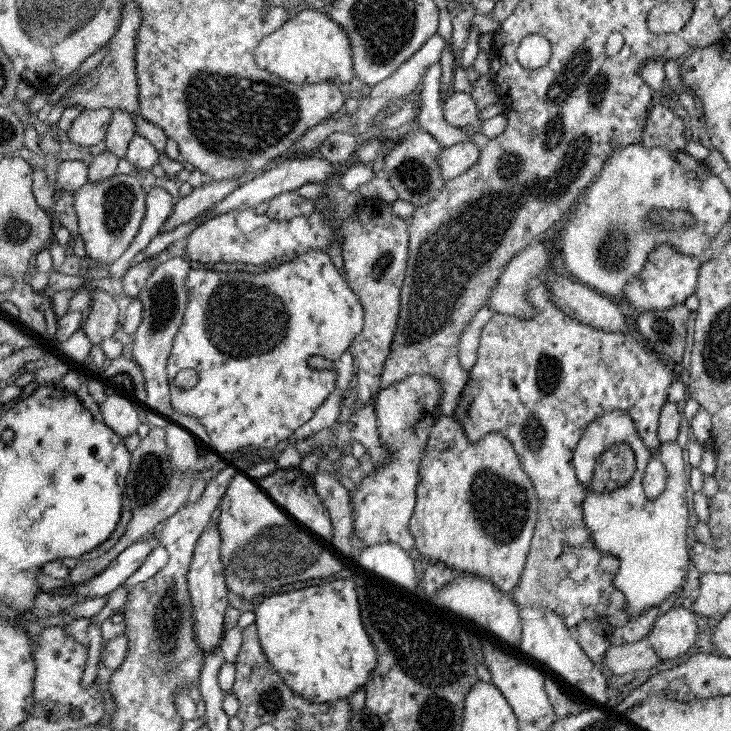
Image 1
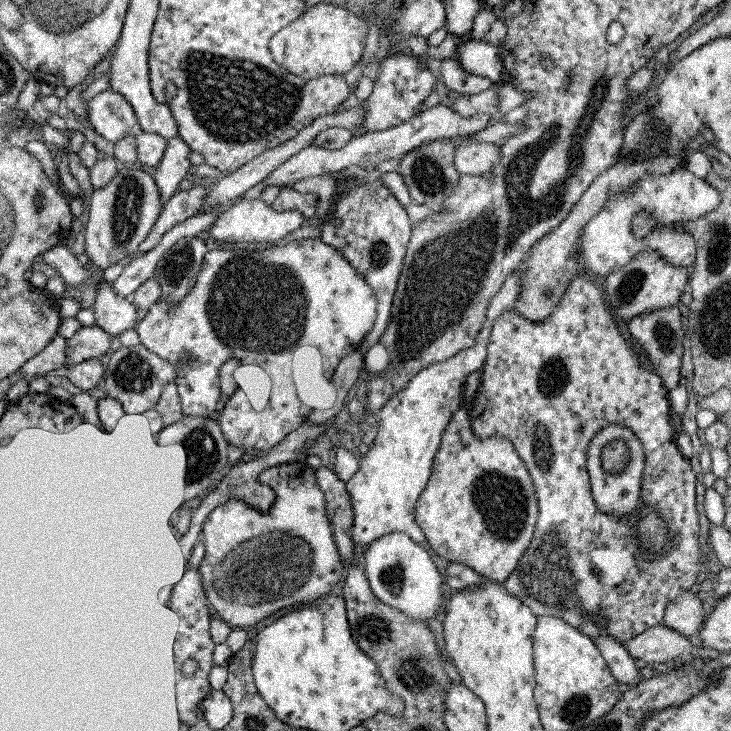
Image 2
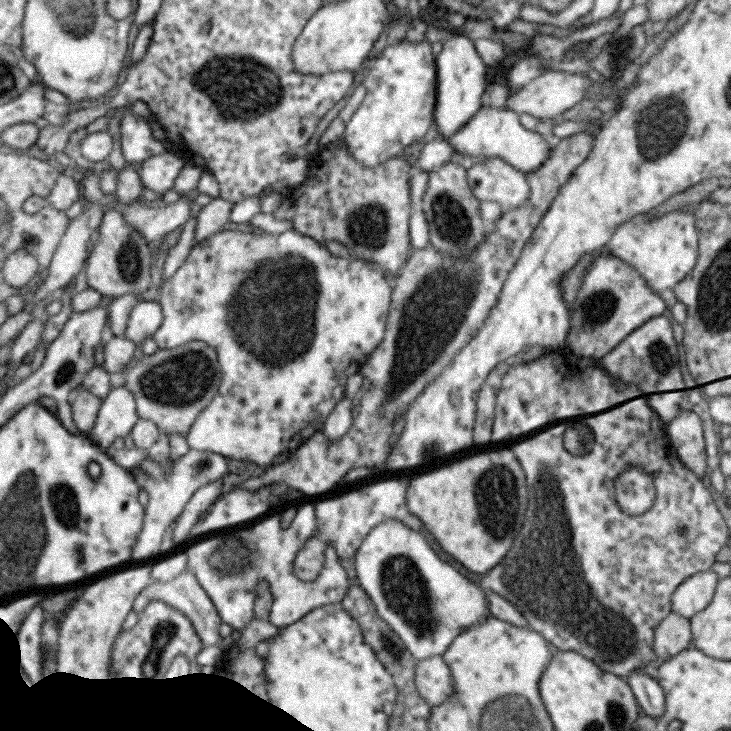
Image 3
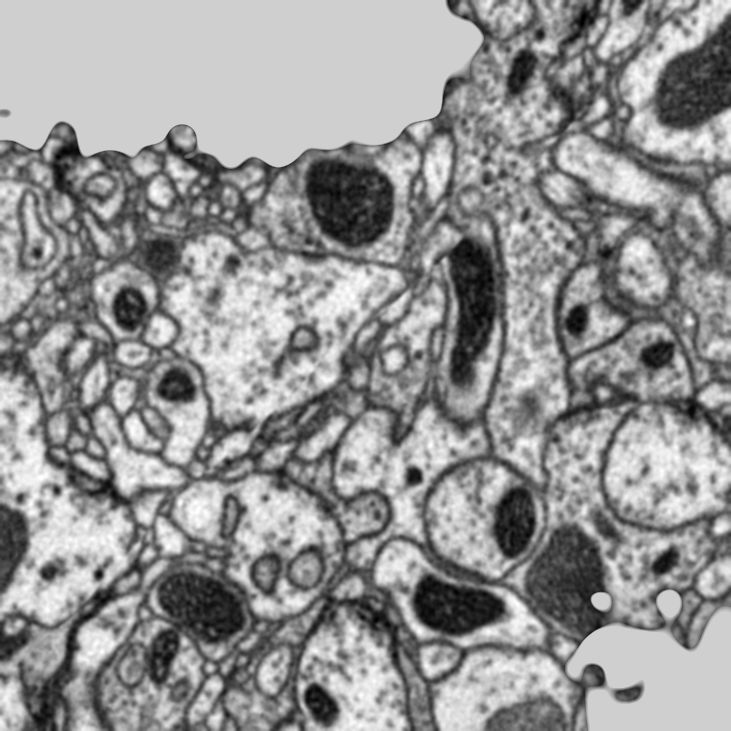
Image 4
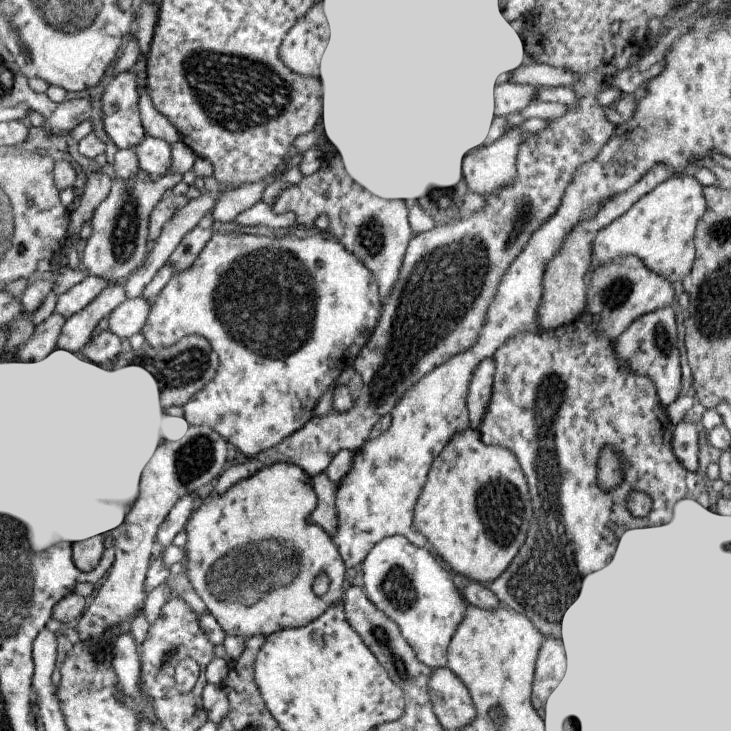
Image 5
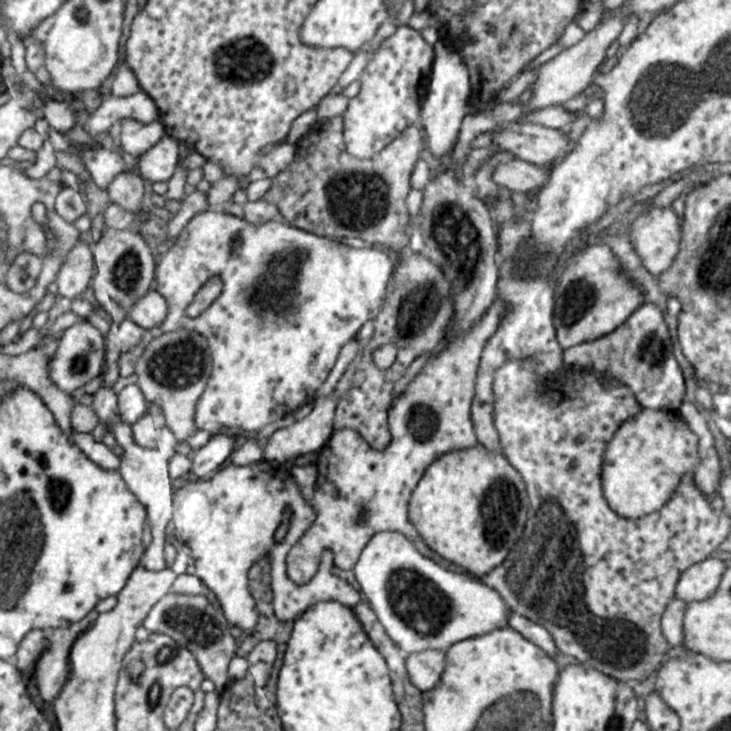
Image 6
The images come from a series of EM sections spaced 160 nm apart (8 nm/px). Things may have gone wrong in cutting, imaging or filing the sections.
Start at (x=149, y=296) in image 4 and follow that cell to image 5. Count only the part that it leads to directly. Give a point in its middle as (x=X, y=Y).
(x=116, y=248)

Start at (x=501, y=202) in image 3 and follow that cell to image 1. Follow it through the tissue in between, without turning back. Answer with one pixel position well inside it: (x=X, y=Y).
(x=455, y=161)

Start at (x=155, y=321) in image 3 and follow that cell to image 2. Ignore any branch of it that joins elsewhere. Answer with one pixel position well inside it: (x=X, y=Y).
(x=114, y=315)

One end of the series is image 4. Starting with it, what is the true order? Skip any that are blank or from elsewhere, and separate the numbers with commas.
4, 6, 3, 5, 2, 1

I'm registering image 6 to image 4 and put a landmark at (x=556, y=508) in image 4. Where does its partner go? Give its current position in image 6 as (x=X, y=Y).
(x=544, y=505)

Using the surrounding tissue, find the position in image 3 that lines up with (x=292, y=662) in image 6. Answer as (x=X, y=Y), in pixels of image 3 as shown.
(x=293, y=661)

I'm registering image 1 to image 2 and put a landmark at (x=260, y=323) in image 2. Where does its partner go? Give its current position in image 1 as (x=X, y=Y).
(x=257, y=328)

